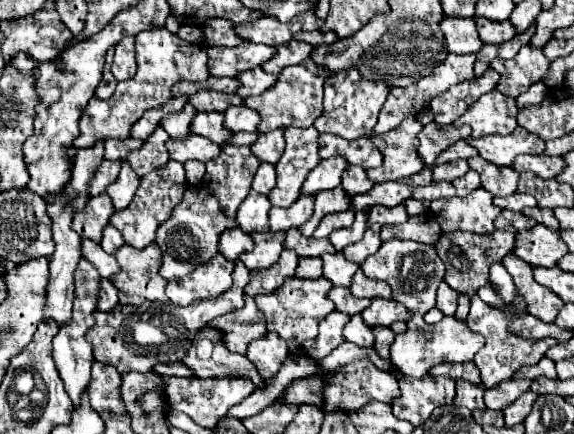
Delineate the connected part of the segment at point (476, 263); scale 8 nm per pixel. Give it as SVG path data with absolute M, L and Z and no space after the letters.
M496 230L492 234L442 234L436 242L436 252L446 264L446 282L458 294L472 298L482 286L488 284L490 266L502 262L502 258L514 250L514 230Z

